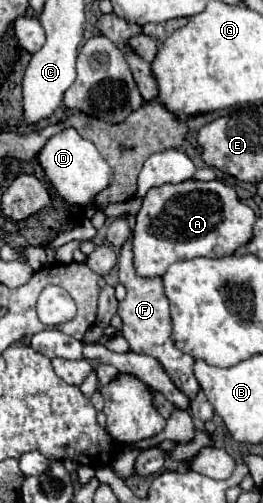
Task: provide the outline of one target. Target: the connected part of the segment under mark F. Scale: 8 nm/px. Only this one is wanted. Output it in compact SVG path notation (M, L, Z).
M132 235L120 249L118 257L118 267L120 267L120 283L126 287L128 295L118 307L118 315L122 317L122 335L128 341L130 349L134 353L146 353L158 359L164 369L168 371L170 379L176 383L176 387L186 393L190 399L196 397L200 391L200 385L192 373L194 357L180 351L176 343L172 341L172 323L170 323L170 309L168 309L168 299L164 295L162 279L160 277L140 277L134 271L134 253L132 253Z

